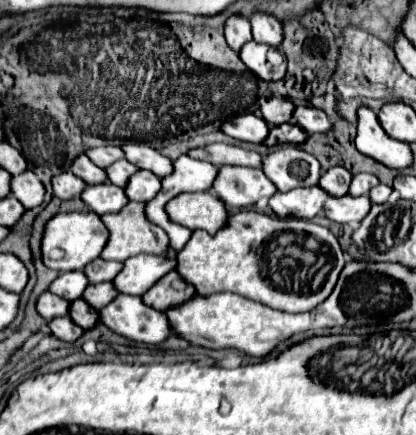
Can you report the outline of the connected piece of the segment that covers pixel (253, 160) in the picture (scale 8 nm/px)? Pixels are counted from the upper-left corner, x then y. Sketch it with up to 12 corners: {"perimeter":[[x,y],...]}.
{"perimeter":[[208,144],[192,148],[190,158],[206,160],[214,166],[238,164],[260,168],[258,152]]}

